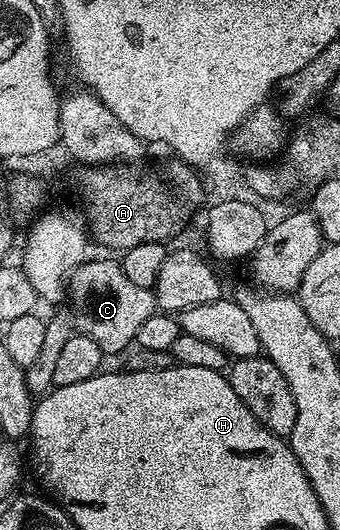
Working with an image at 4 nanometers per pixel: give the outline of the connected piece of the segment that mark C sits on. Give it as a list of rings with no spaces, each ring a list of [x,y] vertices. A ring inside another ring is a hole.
[[[97,258],[94,262],[93,259],[87,260],[75,268],[69,277],[67,298],[70,303],[73,301],[76,329],[91,336],[105,356],[117,354],[120,350],[128,351],[134,345],[143,320],[155,313],[154,291],[131,284],[131,280],[123,276],[120,261],[113,259],[112,262],[109,258]]]

